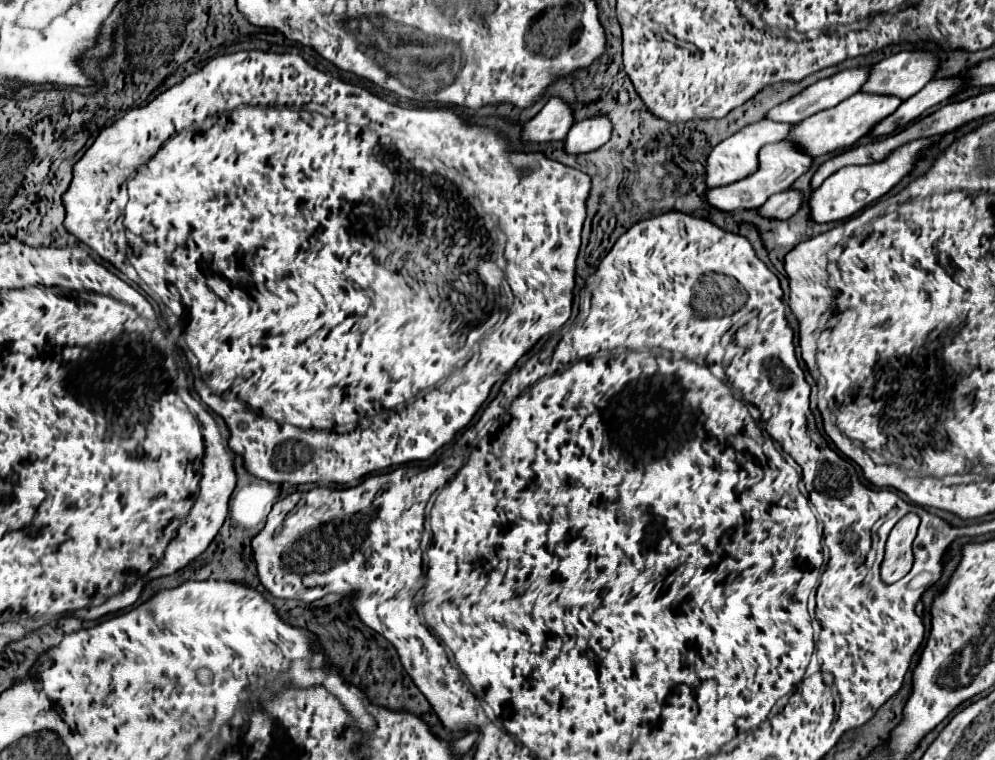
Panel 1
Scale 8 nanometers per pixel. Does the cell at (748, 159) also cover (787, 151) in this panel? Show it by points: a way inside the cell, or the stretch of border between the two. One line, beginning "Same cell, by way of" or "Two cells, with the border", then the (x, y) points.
Two cells, with the border (709, 188), (730, 186), (730, 184), (741, 182), (744, 178), (749, 178), (754, 172), (758, 171), (759, 151), (766, 144), (775, 144), (787, 139)

